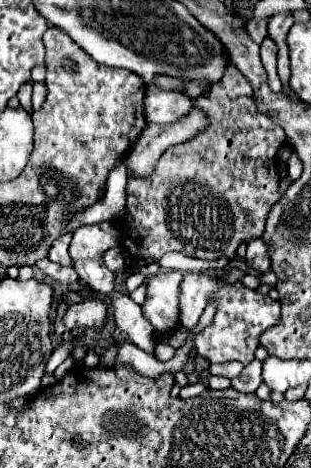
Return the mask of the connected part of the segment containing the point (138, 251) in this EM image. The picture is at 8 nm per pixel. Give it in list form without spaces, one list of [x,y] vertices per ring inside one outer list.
[[[228,65],[222,81],[214,83],[208,91],[208,95],[202,95],[200,99],[196,99],[196,105],[206,111],[206,115],[210,115],[210,127],[206,129],[206,133],[200,133],[196,135],[192,141],[188,143],[182,143],[182,145],[174,145],[170,147],[168,151],[162,153],[160,161],[156,163],[154,167],[154,173],[148,175],[148,177],[136,177],[128,171],[128,185],[126,185],[126,219],[118,221],[120,225],[120,231],[122,231],[122,247],[128,251],[130,255],[130,267],[138,269],[138,267],[144,267],[148,263],[154,263],[158,261],[164,253],[168,251],[180,251],[184,255],[190,255],[190,257],[198,257],[198,259],[220,259],[220,257],[228,257],[228,259],[234,259],[236,257],[236,249],[238,245],[244,241],[248,243],[250,239],[262,235],[264,231],[264,223],[266,223],[266,217],[272,209],[272,205],[280,199],[280,193],[278,193],[278,183],[280,183],[280,177],[278,177],[278,149],[286,143],[286,135],[282,131],[280,125],[276,125],[268,115],[262,115],[254,103],[254,91],[250,87],[250,81],[244,79],[244,75],[234,67],[234,65]]]

